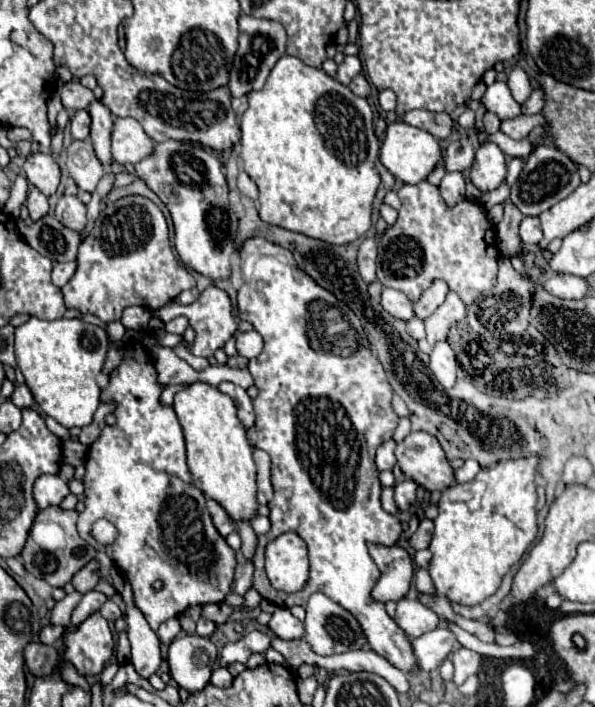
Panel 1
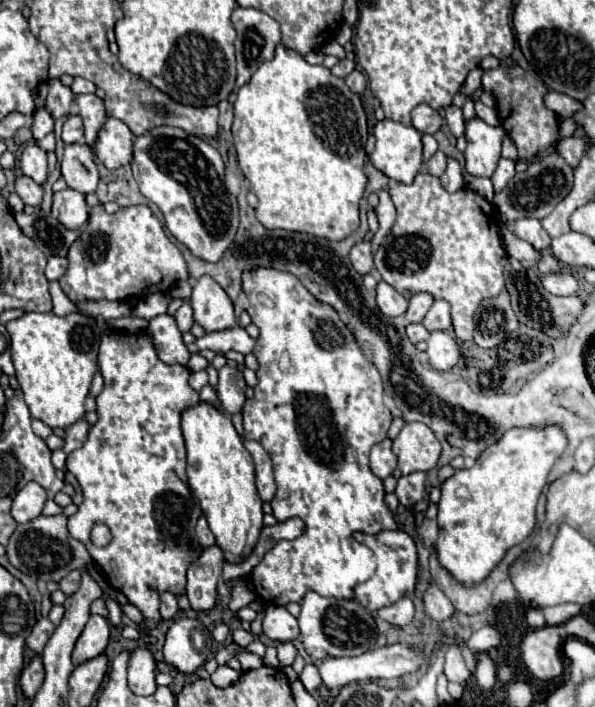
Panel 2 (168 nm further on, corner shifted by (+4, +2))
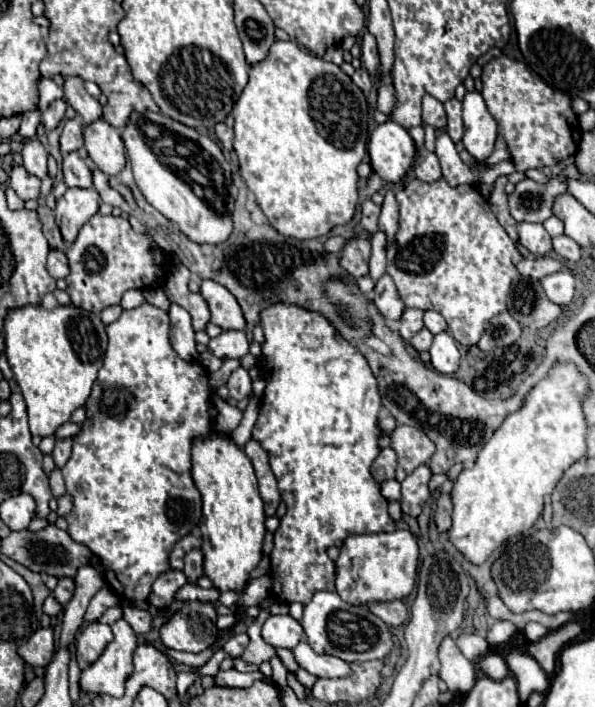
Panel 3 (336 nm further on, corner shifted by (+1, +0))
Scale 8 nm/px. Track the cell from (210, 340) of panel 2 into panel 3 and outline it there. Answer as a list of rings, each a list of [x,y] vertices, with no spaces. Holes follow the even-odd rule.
[[[225,330],[217,338],[211,338],[207,344],[209,352],[221,360],[225,358],[243,358],[249,352],[249,340],[243,330]]]

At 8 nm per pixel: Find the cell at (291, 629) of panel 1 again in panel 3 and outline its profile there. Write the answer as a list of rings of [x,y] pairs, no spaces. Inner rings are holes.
[[[289,614],[269,616],[263,624],[263,638],[275,648],[295,648],[303,638],[303,626]]]

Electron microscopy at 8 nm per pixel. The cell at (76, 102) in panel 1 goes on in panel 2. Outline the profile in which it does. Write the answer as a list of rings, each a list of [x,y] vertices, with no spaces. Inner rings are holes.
[[[48,80],[48,100],[46,100],[46,110],[52,114],[52,118],[66,116],[72,102],[74,102],[74,92],[64,86],[60,80]]]

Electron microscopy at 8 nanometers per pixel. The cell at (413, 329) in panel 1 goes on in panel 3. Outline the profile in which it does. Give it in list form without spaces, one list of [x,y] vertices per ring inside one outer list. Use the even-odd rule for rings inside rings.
[[[427,328],[419,330],[419,332],[417,332],[417,334],[413,334],[413,338],[411,338],[411,346],[413,346],[417,352],[429,350],[431,342],[433,342],[433,334],[431,334]]]

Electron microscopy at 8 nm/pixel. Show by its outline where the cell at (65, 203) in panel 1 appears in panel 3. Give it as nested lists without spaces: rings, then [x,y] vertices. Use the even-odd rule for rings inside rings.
[[[69,188],[59,200],[57,200],[57,208],[55,208],[55,218],[57,218],[57,226],[65,238],[67,244],[71,244],[81,226],[99,212],[99,204],[97,204],[97,192],[91,190],[83,190],[83,188]]]

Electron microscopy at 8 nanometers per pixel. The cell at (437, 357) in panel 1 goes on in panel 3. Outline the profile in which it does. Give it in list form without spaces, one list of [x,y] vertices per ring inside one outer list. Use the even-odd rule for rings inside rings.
[[[441,332],[435,336],[433,346],[429,350],[431,366],[441,374],[453,374],[459,368],[459,344],[453,340],[449,332]]]

